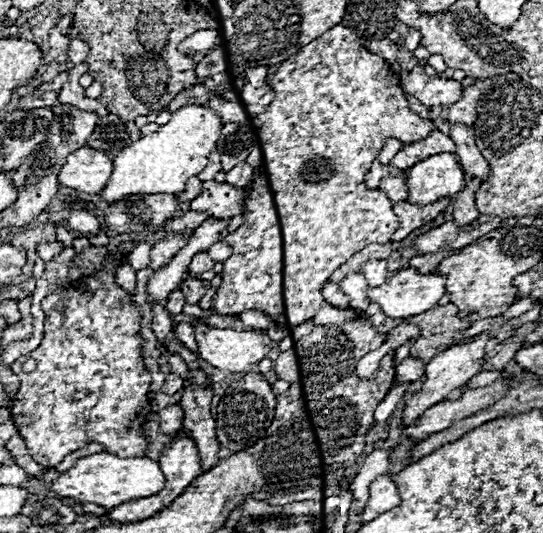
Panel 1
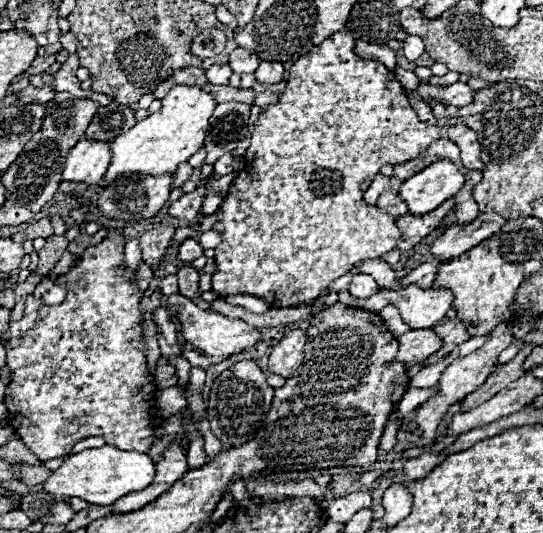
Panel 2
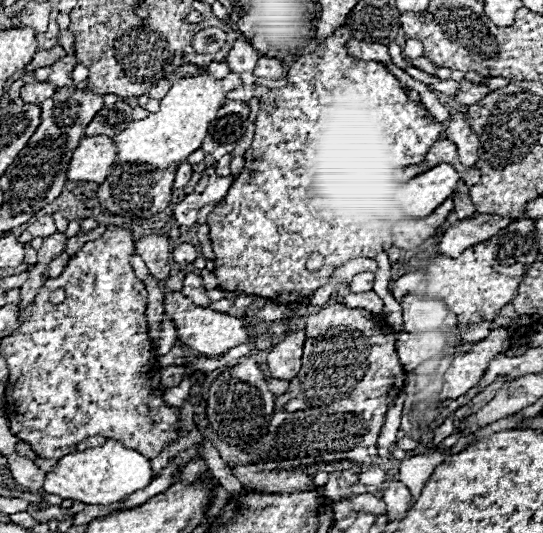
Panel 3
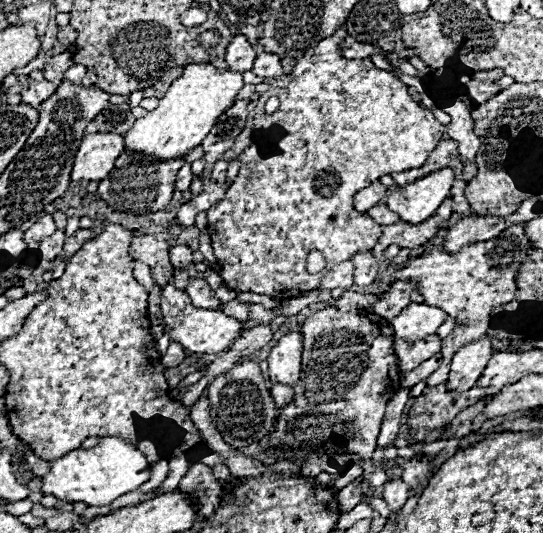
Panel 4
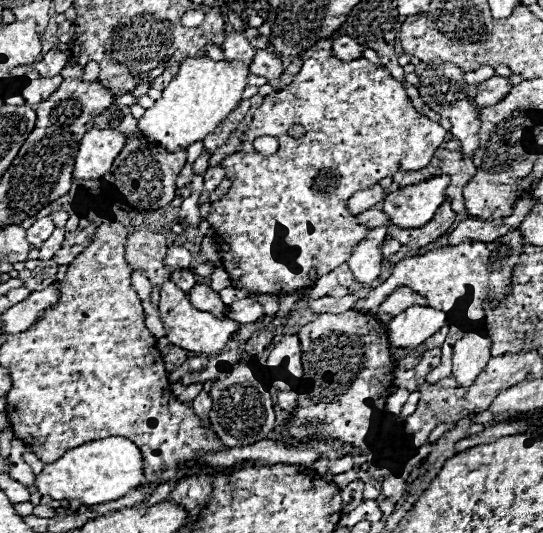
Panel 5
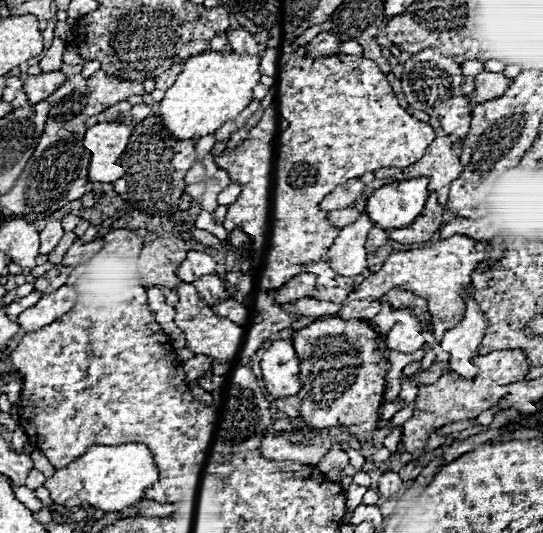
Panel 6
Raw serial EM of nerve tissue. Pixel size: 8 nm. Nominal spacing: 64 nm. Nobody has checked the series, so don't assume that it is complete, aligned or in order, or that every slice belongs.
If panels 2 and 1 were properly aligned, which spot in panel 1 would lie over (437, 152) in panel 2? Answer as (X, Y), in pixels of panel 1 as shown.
(436, 148)

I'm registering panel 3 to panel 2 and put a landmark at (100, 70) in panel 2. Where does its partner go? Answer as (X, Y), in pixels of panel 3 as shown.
(100, 70)

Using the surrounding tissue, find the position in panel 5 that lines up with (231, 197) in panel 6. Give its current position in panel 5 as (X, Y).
(219, 197)

